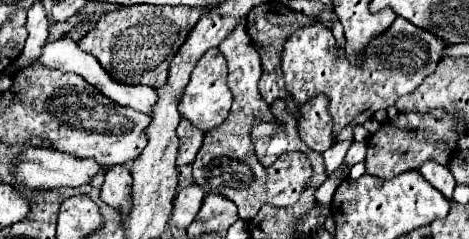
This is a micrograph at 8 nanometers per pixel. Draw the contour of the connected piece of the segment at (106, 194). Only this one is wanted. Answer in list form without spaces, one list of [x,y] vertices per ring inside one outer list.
[[[124,166],[108,168],[104,186],[100,190],[102,200],[108,206],[116,208],[126,218],[130,214],[130,210],[132,210],[130,194],[132,194],[132,176],[130,176],[130,172]]]

